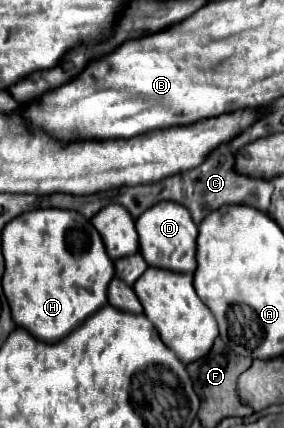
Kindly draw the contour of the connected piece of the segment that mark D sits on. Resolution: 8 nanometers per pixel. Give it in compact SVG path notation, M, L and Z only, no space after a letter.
M160 201L154 207L146 209L146 213L136 219L136 225L140 235L140 253L146 257L148 265L180 273L192 273L196 269L198 227L194 225L190 211L184 205L178 205L174 201Z

